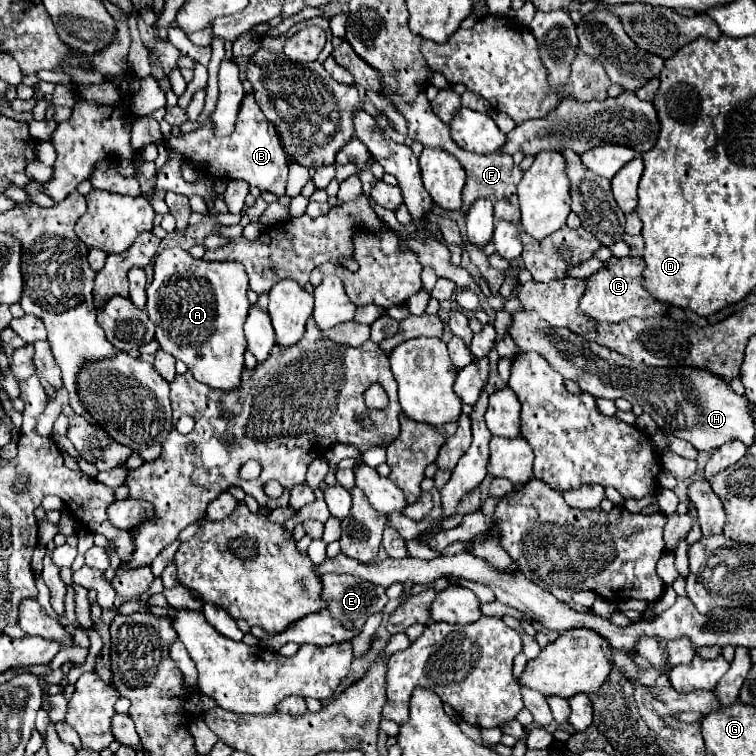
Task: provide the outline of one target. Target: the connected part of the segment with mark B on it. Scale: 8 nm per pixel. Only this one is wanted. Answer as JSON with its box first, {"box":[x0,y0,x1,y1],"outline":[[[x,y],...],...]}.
{"box":[166,97,288,197],"outline":[[[244,97],[236,129],[226,139],[216,139],[212,133],[212,121],[208,119],[202,129],[184,133],[182,137],[174,137],[166,143],[166,149],[178,151],[184,159],[192,161],[196,169],[210,173],[220,179],[242,179],[252,187],[258,187],[260,191],[270,191],[278,197],[286,193],[286,181],[288,181],[288,163],[286,153],[280,145],[280,139],[276,137],[274,125],[266,121],[260,107],[256,105],[254,97]]]}

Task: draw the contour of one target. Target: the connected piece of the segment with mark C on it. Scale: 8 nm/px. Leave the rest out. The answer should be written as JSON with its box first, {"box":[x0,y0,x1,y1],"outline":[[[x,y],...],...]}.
{"box":[580,257,668,323],"outline":[[[610,257],[600,271],[586,279],[586,291],[580,299],[580,311],[594,323],[610,323],[610,321],[624,321],[630,317],[652,317],[652,315],[666,315],[668,303],[656,301],[642,285],[642,257]]]}

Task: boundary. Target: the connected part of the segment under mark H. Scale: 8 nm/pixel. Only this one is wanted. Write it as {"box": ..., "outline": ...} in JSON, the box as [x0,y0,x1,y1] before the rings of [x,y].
{"box":[508,311,754,453],"outline":[[[516,311],[512,313],[512,327],[508,329],[514,343],[518,345],[520,351],[536,351],[542,355],[548,365],[558,371],[564,379],[572,379],[580,385],[584,393],[590,393],[594,397],[602,399],[628,399],[632,405],[640,405],[652,419],[658,423],[660,429],[672,431],[676,437],[690,441],[696,451],[706,451],[712,453],[716,447],[720,447],[726,441],[740,439],[746,447],[752,447],[754,443],[754,419],[752,419],[752,403],[748,397],[738,395],[730,383],[724,383],[722,379],[716,379],[710,371],[700,371],[698,367],[646,367],[644,363],[636,363],[632,359],[622,357],[620,353],[602,347],[598,343],[592,343],[574,331],[568,331],[564,327],[550,327],[536,311]]]}

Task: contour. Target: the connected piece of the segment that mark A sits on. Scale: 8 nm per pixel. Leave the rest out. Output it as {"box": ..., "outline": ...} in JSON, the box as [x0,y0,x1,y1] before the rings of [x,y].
{"box":[146,247,250,391],"outline":[[[180,247],[164,249],[156,257],[154,281],[146,289],[148,293],[146,311],[156,325],[156,341],[160,343],[162,351],[170,353],[176,359],[182,359],[190,369],[190,373],[208,387],[222,391],[234,391],[236,387],[240,387],[240,379],[244,371],[244,353],[248,347],[242,329],[250,309],[246,291],[248,291],[248,277],[240,263],[194,259],[190,253],[184,253],[184,249]]]}

